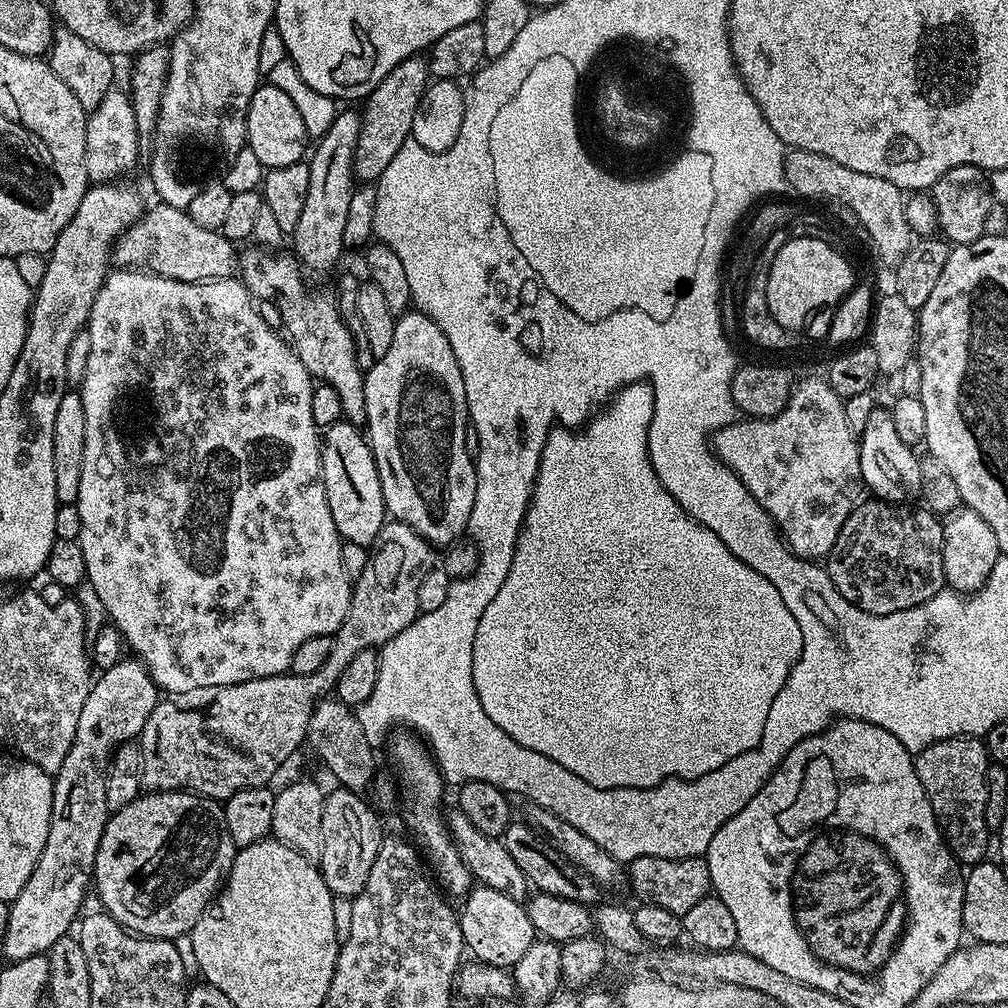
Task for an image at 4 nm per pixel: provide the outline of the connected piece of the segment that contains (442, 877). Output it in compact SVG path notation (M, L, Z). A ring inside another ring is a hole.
M400 730L387 741L387 748L388 756L392 759L393 766L396 767L395 779L402 792L402 787L404 787L404 792L408 795L408 805L404 808L404 820L408 823L409 830L412 831L411 839L414 841L415 847L422 853L435 883L449 897L466 897L472 891L474 881L466 862L462 862L462 854L458 854L458 846L448 832L445 811L440 810L440 803L444 800L446 781L440 775L440 768L432 759L432 753L427 743L415 731Z

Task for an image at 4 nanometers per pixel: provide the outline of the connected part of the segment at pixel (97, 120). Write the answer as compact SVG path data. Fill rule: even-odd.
M114 86L102 98L98 107L91 109L86 126L86 174L93 185L116 182L121 179L123 172L128 172L140 160L140 144L142 138L138 135L138 126L134 122L134 106L127 91L119 92Z

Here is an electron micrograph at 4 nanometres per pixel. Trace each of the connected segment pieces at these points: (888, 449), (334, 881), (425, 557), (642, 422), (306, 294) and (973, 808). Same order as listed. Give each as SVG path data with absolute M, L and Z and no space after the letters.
M878 406L870 418L866 418L866 430L859 433L860 465L862 478L873 497L889 502L908 502L920 491L921 457L915 456L913 445L902 442L896 433L894 418L887 407Z
M336 786L333 789L325 795L322 806L322 850L318 867L333 896L354 898L362 886L366 886L370 866L374 866L374 858L378 858L382 839L380 820L372 813L373 805L368 805L363 795L351 792L349 788Z
M392 520L385 523L384 529L378 534L374 547L368 553L368 561L366 562L366 570L362 570L362 574L356 579L352 585L352 597L350 598L350 606L346 610L346 618L342 622L342 626L332 636L332 645L330 646L330 655L326 658L326 662L322 664L321 669L314 670L314 674L309 676L293 676L285 674L282 676L271 676L270 678L254 678L246 682L238 682L231 684L225 688L215 689L212 701L205 708L183 708L180 704L175 704L175 699L164 698L156 703L154 710L150 714L150 718L146 718L146 726L140 731L138 743L142 750L142 785L148 792L175 792L177 790L191 790L202 796L209 796L211 800L223 802L228 800L234 794L238 794L238 790L246 790L247 788L263 788L269 783L268 779L279 770L280 764L284 764L296 751L299 750L308 738L308 727L310 726L310 714L314 710L316 701L327 697L329 693L335 689L338 678L342 678L342 670L346 670L346 662L354 662L355 656L362 654L362 650L367 648L381 649L384 645L391 642L398 634L402 634L402 630L406 630L406 626L410 626L410 622L414 622L416 617L420 615L421 610L418 606L418 586L422 586L422 578L426 578L426 574L431 572L434 567L432 561L433 545L427 540L422 539L415 530L410 526L406 526L401 520Z
M641 382L641 383L639 383L639 384L627 384L627 385L626 385L626 387L624 387L624 388L622 388L622 389L620 389L620 391L619 391L619 392L617 392L617 393L616 393L616 395L615 395L615 396L613 396L613 397L612 397L612 399L611 399L611 400L609 400L609 401L608 401L608 403L607 403L607 405L606 405L606 407L605 407L605 408L604 408L604 409L603 409L603 410L601 410L601 411L599 411L599 412L597 412L597 413L595 413L595 415L593 415L593 416L592 416L592 417L591 417L591 419L589 419L589 421L588 421L588 423L587 423L587 425L586 425L586 426L584 426L584 427L581 427L581 428L580 428L580 429L579 429L579 430L573 430L573 429L570 429L570 428L565 428L565 427L563 427L563 426L556 426L556 427L553 427L553 429L552 429L552 432L551 432L551 434L549 434L549 436L548 436L548 437L547 437L547 438L546 438L546 446L545 446L545 447L544 447L544 449L543 449L543 450L542 450L542 458L541 458L541 459L540 459L540 465L539 465L539 466L538 466L538 474L537 474L537 475L536 475L536 485L535 485L535 486L534 486L534 490L533 490L533 491L532 491L532 497L531 497L531 498L530 498L530 502L529 502L529 503L528 503L528 509L527 509L527 510L526 510L526 514L525 514L525 515L524 515L524 527L523 527L523 528L521 528L521 529L520 529L520 537L519 537L519 538L518 538L518 542L517 542L517 543L516 543L516 550L515 550L515 552L514 552L514 558L513 558L513 559L512 559L512 562L511 562L511 564L510 564L510 574L506 574L506 582L502 582L502 590L498 590L498 594L494 594L494 599L493 599L493 600L491 600L491 601L490 601L490 606L486 606L486 614L482 614L482 622L478 622L478 634L474 634L474 650L473 650L473 651L472 651L472 673L473 673L473 674L474 674L474 690L475 690L475 691L476 691L476 693L477 693L477 694L478 694L478 702L482 702L482 710L486 710L486 715L487 715L487 716L488 716L488 717L490 717L490 722L494 722L494 726L498 726L498 727L499 727L499 728L501 728L501 729L502 729L502 730L506 730L506 734L510 734L510 738L514 738L514 742L518 742L518 743L519 743L519 744L521 744L521 745L522 745L522 746L526 746L526 747L527 747L527 748L529 748L529 749L530 749L530 750L538 750L538 754L546 754L546 758L554 758L554 762L558 762L558 766L566 766L566 770L570 770L570 771L571 771L571 772L573 772L573 773L574 773L574 774L578 774L578 778L582 778L582 782L590 782L590 786L598 786L598 787L599 787L599 788L654 788L654 787L656 787L656 785L657 785L657 784L662 784L662 783L664 783L664 781L665 781L665 780L670 780L670 779L673 779L673 778L695 778L695 777L698 777L698 776L702 776L702 775L704 775L704 773L706 773L706 772L713 772L713 771L714 771L714 770L718 770L718 769L719 769L719 768L721 768L721 767L722 767L722 765L724 765L724 764L725 764L725 763L726 763L726 762L730 762L730 758L738 758L738 754L746 754L746 750L754 750L754 746L755 746L755 745L756 745L756 743L758 743L758 742L759 742L759 740L760 740L760 739L761 739L761 738L762 738L762 730L766 730L766 714L770 714L770 706L774 706L774 698L778 698L778 690L782 690L782 686L783 686L783 685L784 685L784 683L785 683L785 682L786 682L786 678L787 678L787 677L788 677L788 675L789 675L789 674L790 674L790 670L791 670L791 669L792 669L792 667L794 667L794 666L795 666L795 665L796 665L796 659L797 659L797 658L799 658L799 657L800 657L800 649L799 649L799 647L798 647L798 646L799 646L799 645L800 645L800 643L801 643L801 642L802 642L802 634L801 634L801 633L800 633L800 628L799 628L799 627L798 627L798 626L797 626L797 624L796 624L796 623L795 623L795 622L794 622L794 614L790 614L790 606L786 606L786 602L785 602L785 601L784 601L784 596L783 596L783 595L782 595L782 594L778 594L778 590L774 590L774 582L770 582L770 578L762 578L762 574L758 574L758 570L754 570L754 569L753 569L753 568L752 568L752 567L751 567L751 566L750 566L750 565L748 565L748 564L745 564L745 563L744 563L744 561L742 561L742 560L739 560L739 559L738 559L738 558L737 558L737 556L735 556L735 555L734 555L734 554L730 554L730 550L729 550L729 549L728 549L728 548L727 548L727 547L726 547L726 546L725 546L725 544L724 544L724 543L723 543L723 542L722 542L722 540L721 540L721 539L720 539L720 538L718 538L718 536L717 536L717 535L716 535L716 534L714 534L714 532L713 532L713 531L712 531L712 530L710 530L710 529L709 529L709 528L707 528L707 527L706 527L706 526L702 526L702 525L701 525L701 524L699 524L699 523L698 523L698 522L697 522L697 521L696 521L696 520L695 520L695 519L694 519L694 518L690 518L690 517L689 517L689 516L688 516L688 515L686 515L686 513L684 513L684 510L683 510L683 508L682 508L682 506L681 506L681 505L680 505L680 501L679 501L679 499L677 499L677 497L676 497L676 496L675 496L675 495L673 495L673 493L672 493L672 496L671 496L671 494L670 494L670 493L668 493L668 492L667 492L667 490L666 490L666 489L664 489L664 488L667 488L667 487L666 487L666 484L665 484L665 481L662 481L662 480L660 480L660 479L659 479L659 478L658 478L658 474L657 474L657 473L656 473L656 471L655 471L655 470L654 470L654 466L653 466L653 465L652 465L652 463L651 463L651 462L650 462L650 458L649 458L649 457L648 457L648 429L649 429L649 428L651 428L651 427L652 427L652 419L653 419L653 418L654 418L654 394L653 394L653 393L652 393L652 386L651 386L651 384L649 384L649 383L647 383L647 382Z
M252 246L245 256L243 253L239 257L239 279L257 301L269 300L276 304L280 320L284 323L283 331L300 356L302 366L306 366L313 381L334 386L338 398L342 398L343 419L347 423L363 425L366 421L365 369L359 364L357 342L342 319L341 305L335 295L332 297L328 292L311 292L304 281L305 273L300 261L295 255L285 252Z
M955 736L939 740L926 750L915 753L916 773L926 790L926 798L934 810L936 825L944 843L961 865L979 864L988 852L990 830L986 826L986 774L988 749L983 739L974 736Z

